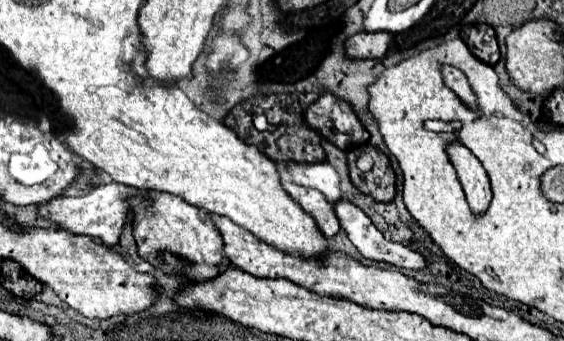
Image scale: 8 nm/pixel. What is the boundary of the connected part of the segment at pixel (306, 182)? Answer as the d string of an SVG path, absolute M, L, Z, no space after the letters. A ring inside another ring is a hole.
M289 160L287 164L283 164L283 170L287 174L291 174L291 180L295 184L315 188L321 194L325 194L325 198L331 204L335 204L343 196L343 192L339 188L339 176L337 176L335 168L331 168L329 162L295 164L295 160Z

